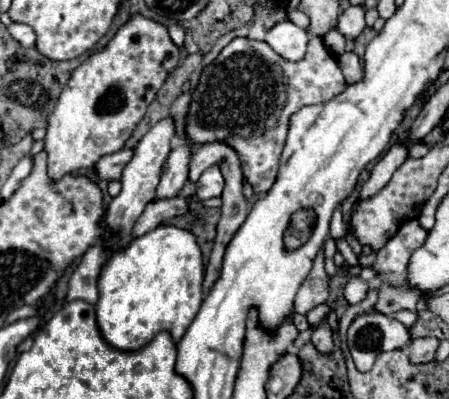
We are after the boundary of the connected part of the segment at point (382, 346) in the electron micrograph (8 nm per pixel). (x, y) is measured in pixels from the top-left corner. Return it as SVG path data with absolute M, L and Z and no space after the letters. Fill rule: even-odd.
M380 312L356 316L348 326L348 350L360 372L368 372L378 352L396 350L410 342L408 330L394 318Z

